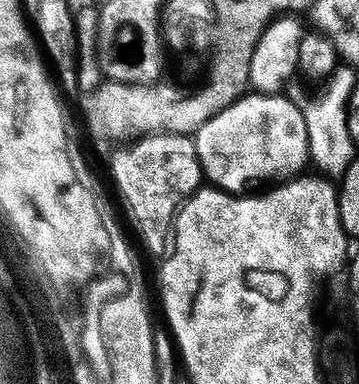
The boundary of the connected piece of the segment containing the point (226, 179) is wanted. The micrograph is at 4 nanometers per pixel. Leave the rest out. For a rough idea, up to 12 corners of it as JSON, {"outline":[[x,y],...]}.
{"outline":[[245,93],[195,131],[203,177],[243,195],[309,165],[304,111]]}

